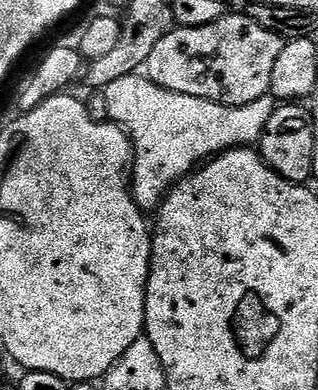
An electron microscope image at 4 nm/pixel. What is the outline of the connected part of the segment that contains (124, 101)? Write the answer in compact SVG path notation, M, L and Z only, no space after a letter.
M145 74L118 78L103 90L103 96L108 119L120 124L133 143L131 191L133 201L142 210L160 208L169 190L210 158L229 148L256 145L279 106L272 95L255 98L247 106L223 106L207 102L207 98L163 90Z

